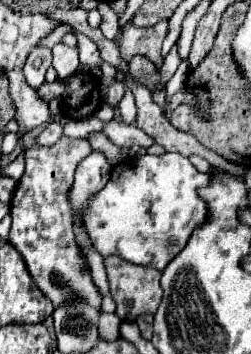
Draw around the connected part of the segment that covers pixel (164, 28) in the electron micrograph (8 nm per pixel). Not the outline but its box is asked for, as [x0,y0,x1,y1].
[116,21,168,67]

